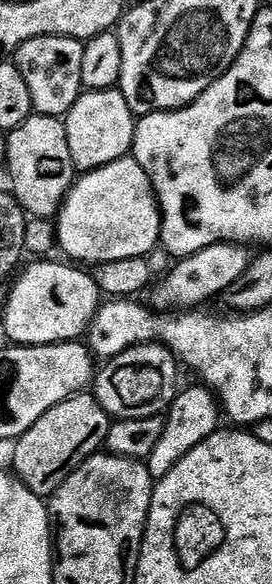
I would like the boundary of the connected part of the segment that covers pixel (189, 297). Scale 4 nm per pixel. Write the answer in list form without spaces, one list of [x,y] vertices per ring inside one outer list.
[[[216,243],[203,249],[198,255],[184,256],[173,267],[173,272],[161,283],[157,299],[165,309],[197,309],[208,299],[216,295],[224,296],[229,288],[234,287],[249,269],[251,262],[250,248],[239,243]]]

